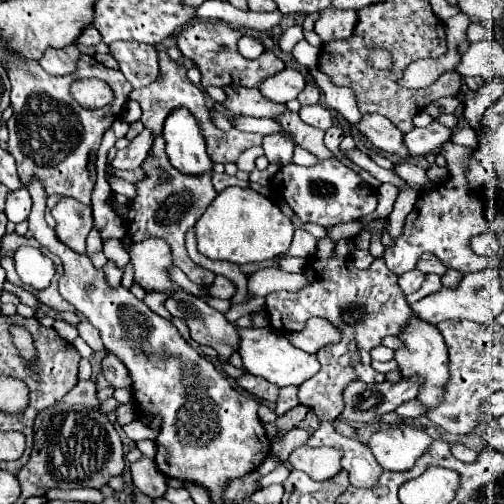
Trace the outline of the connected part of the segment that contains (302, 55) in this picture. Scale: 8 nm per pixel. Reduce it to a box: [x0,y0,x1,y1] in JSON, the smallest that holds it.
[293,39,319,67]

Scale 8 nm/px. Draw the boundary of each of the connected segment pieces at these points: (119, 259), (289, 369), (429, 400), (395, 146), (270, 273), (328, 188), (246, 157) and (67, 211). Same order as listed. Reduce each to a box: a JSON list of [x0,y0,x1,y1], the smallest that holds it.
[[103,239,129,271],[237,327,319,387],[395,317,449,413],[355,113,407,157],[247,267,305,297],[275,157,377,227],[237,147,263,173],[53,197,93,253]]

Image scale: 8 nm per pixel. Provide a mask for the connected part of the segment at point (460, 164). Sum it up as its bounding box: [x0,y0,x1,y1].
[383,141,489,275]

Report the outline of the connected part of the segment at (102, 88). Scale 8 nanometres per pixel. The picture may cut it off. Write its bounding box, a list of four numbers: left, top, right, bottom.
[71,79,113,109]

